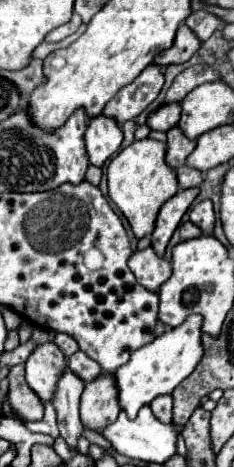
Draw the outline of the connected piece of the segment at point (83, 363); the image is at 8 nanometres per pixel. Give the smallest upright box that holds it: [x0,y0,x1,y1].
[68,350,102,382]

